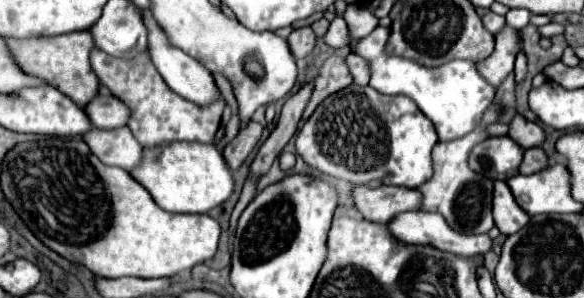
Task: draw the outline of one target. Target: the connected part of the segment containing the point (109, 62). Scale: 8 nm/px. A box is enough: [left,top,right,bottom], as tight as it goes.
[89,48,225,148]

